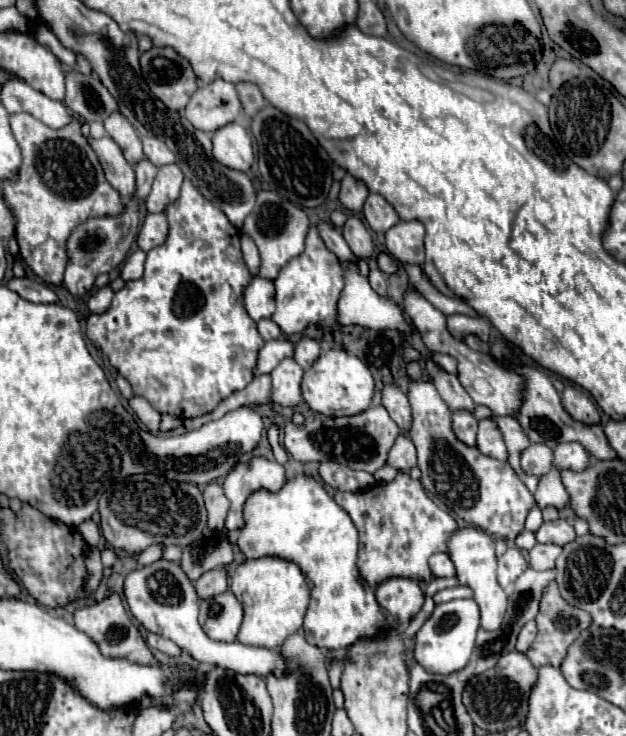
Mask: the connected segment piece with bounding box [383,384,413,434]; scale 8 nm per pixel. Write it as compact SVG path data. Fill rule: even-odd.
M387 386L383 390L383 406L387 408L389 416L397 422L397 426L401 428L401 432L409 434L411 430L411 406L407 396L397 388L397 386Z

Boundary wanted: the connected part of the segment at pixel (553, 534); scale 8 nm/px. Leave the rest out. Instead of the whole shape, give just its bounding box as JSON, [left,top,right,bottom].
[537,518,577,546]

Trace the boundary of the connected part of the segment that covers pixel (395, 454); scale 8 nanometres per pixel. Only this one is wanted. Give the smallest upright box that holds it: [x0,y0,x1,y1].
[387,434,417,472]

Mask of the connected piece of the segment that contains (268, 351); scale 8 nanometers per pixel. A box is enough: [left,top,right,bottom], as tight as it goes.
[255,340,295,374]

